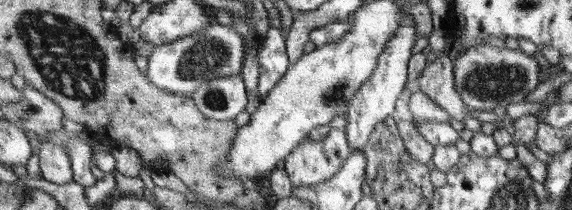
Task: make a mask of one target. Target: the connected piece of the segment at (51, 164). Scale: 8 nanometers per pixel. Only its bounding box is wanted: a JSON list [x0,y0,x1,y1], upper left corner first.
[38,140,75,185]

